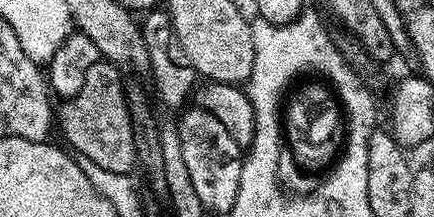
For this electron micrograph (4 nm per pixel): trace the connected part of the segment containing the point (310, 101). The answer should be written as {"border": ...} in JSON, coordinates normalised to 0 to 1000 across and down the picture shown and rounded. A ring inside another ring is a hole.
{"border":[[[717,378],[726,382],[689,406],[673,452],[664,452],[652,512],[652,604],[675,728],[696,774],[751,774],[753,742],[760,728],[763,742],[783,691],[790,650],[790,539],[783,498],[767,470],[765,415],[751,387],[744,396],[730,387],[737,378]]]}

